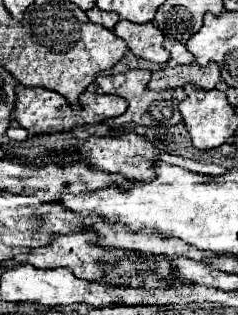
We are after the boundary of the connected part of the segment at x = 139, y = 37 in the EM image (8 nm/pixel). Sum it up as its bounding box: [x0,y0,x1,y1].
[112,20,170,64]

